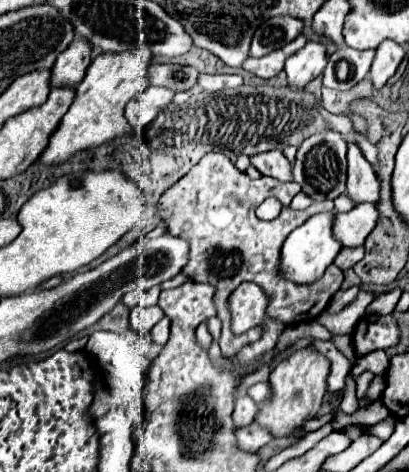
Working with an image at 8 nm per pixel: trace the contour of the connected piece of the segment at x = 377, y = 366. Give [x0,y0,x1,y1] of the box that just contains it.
[354,350,388,378]

